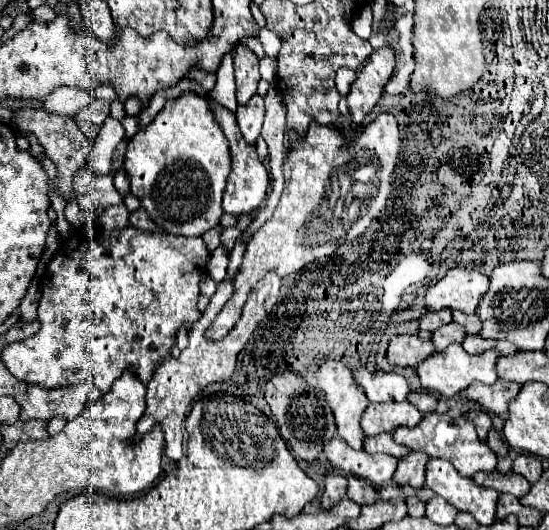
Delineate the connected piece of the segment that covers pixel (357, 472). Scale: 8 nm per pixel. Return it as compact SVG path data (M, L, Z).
M339 437L325 443L323 451L333 467L339 467L355 477L363 477L377 487L383 487L393 479L393 473L399 463L399 459L393 455L385 453L369 455L367 451L355 451Z

